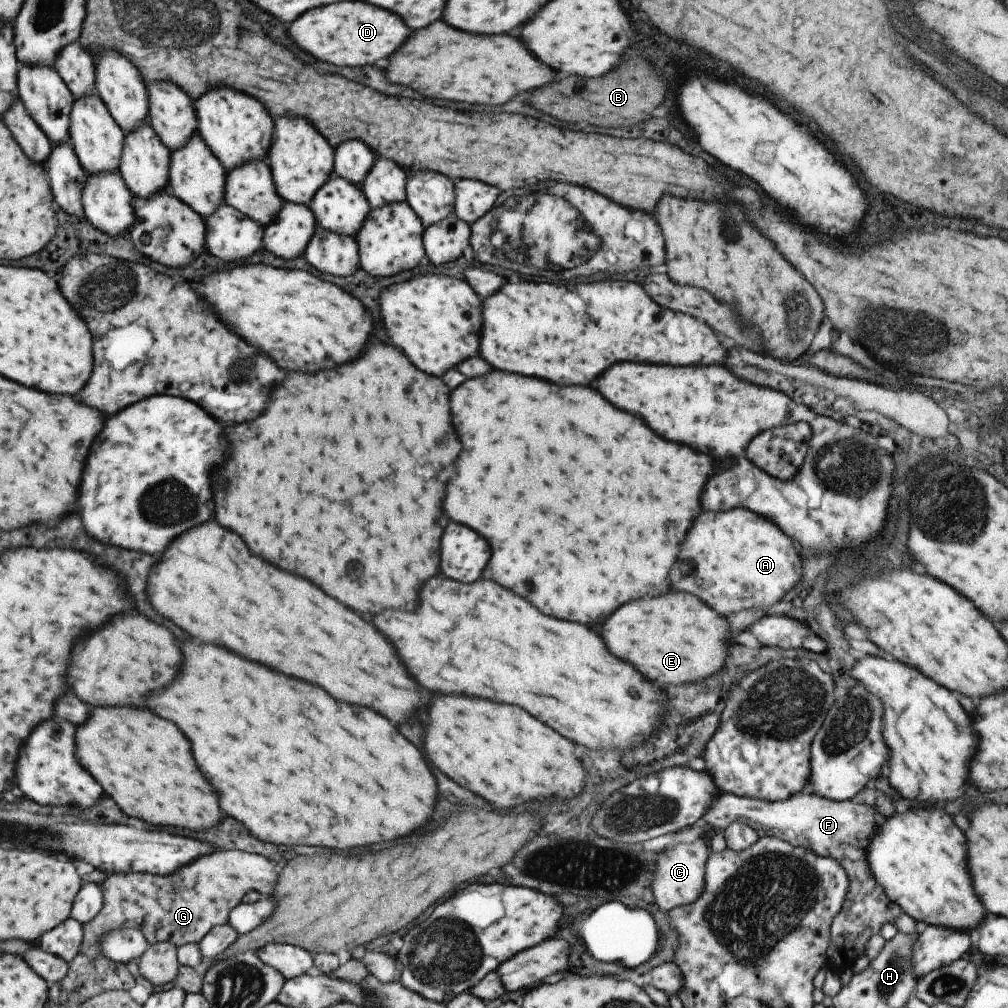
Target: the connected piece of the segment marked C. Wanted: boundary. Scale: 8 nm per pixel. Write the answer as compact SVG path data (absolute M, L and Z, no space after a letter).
M702 835L693 842L681 842L672 849L658 852L654 864L654 878L650 884L656 898L654 902L658 902L662 911L670 912L672 908L696 902L696 898L704 892L704 870L709 853L709 842Z

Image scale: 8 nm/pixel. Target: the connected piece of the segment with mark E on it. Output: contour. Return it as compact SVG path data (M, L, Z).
M670 592L658 598L650 600L636 600L620 606L614 614L608 616L608 620L602 626L602 638L612 654L616 654L622 660L632 662L646 678L652 682L670 682L670 684L686 684L704 680L708 676L714 676L724 668L724 660L728 658L728 638L730 638L730 624L724 616L716 614L712 608L708 608L704 602L698 600L698 596L686 594L686 592Z

